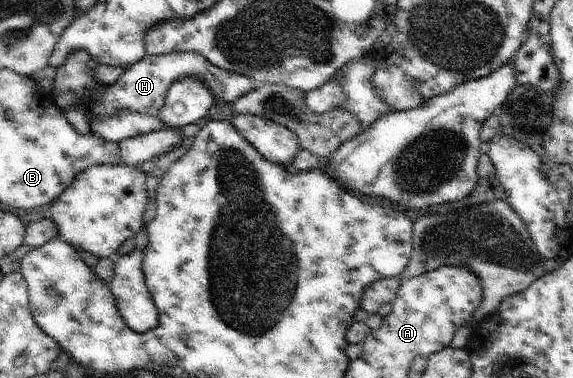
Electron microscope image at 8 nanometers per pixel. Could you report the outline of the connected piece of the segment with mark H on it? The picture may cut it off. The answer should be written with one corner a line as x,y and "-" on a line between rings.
72,50
72,54
66,58
66,62
56,70
51,95
54,96
56,106
66,116
66,112
74,106
85,112
88,122
92,122
98,116
116,116
122,110
140,112
148,116
156,117
164,106
167,90
182,76
192,76
198,80
204,80
206,88
210,88
214,100
224,103
233,103
250,90
254,90
259,84
241,74
224,70
212,64
202,54
195,52
171,52
168,54
146,55
127,68
114,84
100,84
94,80
94,70
97,63
84,52
84,50

